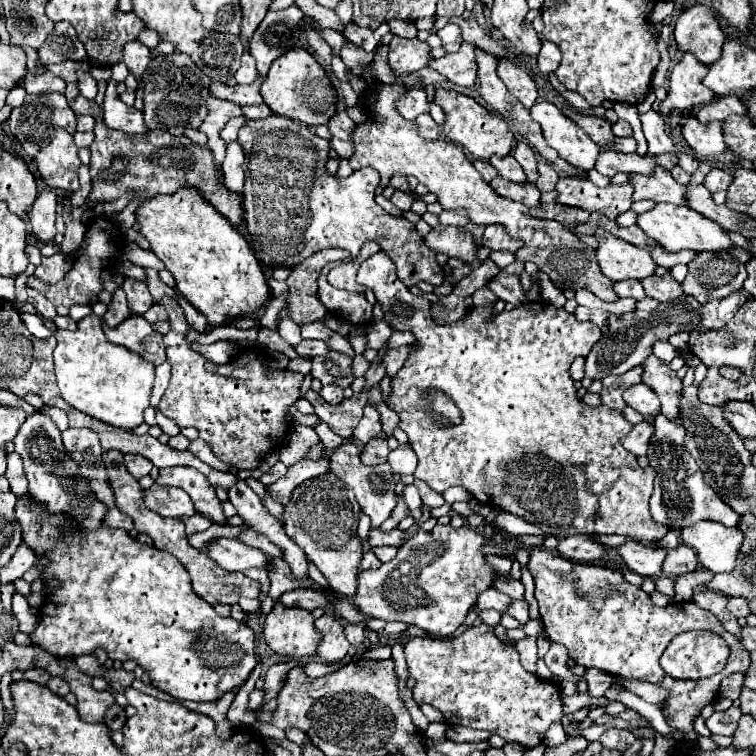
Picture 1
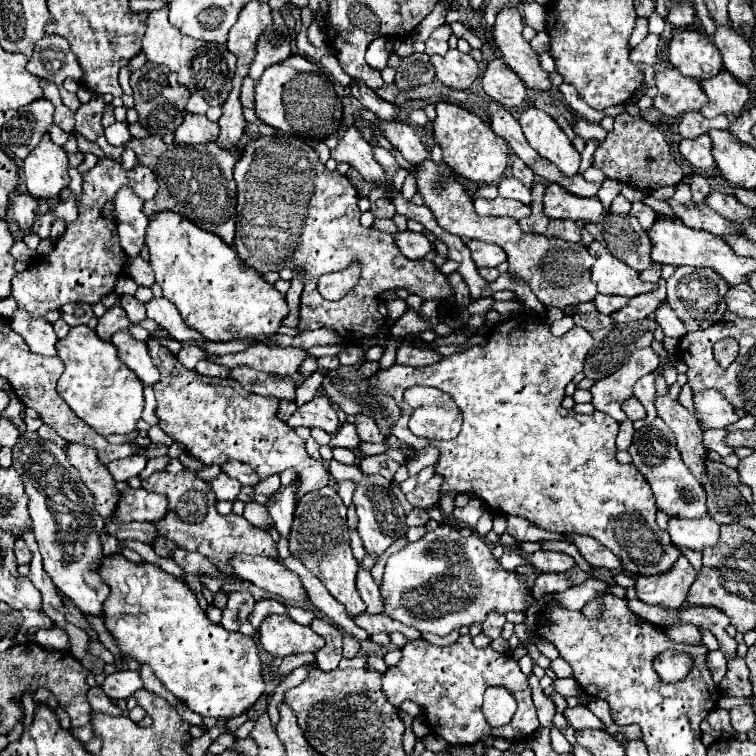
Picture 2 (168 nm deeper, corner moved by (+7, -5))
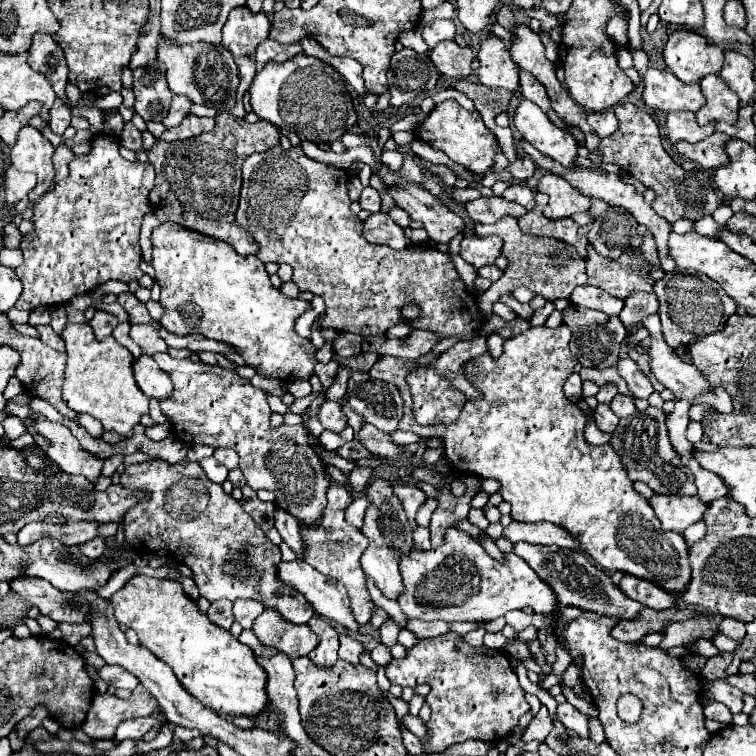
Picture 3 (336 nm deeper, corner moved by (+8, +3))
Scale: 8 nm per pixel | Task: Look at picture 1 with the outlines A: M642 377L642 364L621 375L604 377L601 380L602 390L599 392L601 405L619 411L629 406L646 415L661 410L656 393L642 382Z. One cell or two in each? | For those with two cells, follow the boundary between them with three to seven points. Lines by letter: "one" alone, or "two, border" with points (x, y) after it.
A: two, border (641, 382), (633, 384), (622, 395), (623, 401), (627, 405)

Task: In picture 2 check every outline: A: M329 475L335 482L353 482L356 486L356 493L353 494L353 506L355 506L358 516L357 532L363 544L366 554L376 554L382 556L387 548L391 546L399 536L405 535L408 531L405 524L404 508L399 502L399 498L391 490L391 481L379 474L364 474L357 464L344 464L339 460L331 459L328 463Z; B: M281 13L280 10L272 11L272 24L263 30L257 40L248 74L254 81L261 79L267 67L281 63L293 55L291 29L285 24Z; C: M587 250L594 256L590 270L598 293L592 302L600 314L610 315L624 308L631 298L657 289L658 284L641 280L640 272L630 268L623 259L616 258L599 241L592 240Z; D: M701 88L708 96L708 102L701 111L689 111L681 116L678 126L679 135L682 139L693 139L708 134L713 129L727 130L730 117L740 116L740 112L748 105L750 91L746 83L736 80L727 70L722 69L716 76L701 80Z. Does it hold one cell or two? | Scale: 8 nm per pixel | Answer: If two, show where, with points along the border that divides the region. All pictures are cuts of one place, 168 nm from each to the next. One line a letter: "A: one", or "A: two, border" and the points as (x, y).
A: one
B: one
C: two, border (598, 293), (620, 294), (630, 298)
D: two, border (701, 111), (710, 118), (719, 113), (725, 113), (729, 117)

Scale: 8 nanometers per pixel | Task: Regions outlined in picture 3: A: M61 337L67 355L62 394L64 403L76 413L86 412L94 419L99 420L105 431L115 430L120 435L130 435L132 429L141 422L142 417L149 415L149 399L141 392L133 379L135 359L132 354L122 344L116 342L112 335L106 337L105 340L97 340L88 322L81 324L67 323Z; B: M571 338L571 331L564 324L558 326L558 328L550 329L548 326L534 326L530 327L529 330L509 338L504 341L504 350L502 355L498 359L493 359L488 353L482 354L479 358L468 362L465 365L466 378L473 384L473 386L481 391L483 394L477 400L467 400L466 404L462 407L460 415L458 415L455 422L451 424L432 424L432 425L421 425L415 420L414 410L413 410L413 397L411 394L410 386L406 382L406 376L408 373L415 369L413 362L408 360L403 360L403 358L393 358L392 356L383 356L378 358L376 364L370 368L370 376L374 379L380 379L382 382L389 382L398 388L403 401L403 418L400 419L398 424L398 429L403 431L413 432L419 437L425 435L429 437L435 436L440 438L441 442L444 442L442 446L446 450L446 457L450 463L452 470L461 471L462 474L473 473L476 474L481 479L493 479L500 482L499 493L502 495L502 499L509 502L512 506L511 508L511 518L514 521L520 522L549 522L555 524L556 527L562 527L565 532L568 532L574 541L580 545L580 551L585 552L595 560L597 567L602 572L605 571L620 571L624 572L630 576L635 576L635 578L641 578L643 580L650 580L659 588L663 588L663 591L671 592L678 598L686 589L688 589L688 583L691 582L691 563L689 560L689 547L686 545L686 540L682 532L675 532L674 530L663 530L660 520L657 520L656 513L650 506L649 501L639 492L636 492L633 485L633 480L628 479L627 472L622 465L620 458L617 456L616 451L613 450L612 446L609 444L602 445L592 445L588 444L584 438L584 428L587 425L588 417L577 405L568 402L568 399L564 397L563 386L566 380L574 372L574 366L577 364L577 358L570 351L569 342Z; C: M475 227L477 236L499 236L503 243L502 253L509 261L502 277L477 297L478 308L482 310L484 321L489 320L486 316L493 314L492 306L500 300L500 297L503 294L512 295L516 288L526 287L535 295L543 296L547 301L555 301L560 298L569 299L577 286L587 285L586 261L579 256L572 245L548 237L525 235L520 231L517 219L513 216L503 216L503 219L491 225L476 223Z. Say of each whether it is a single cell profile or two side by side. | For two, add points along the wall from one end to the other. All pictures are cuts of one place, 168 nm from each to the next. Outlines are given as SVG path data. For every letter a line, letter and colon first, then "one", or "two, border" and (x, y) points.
A: one
B: one
C: one

